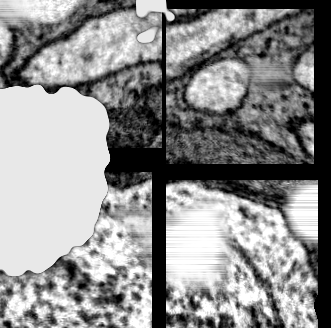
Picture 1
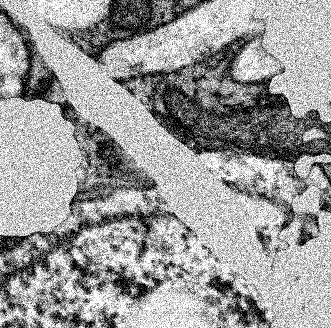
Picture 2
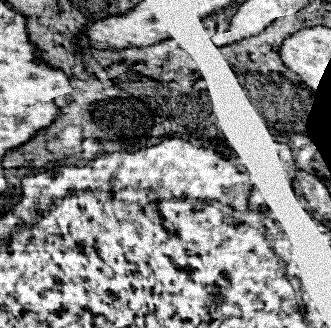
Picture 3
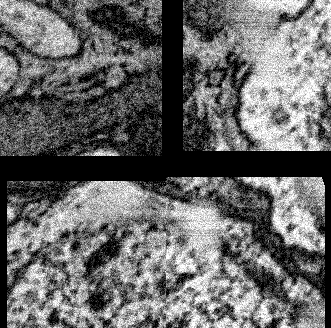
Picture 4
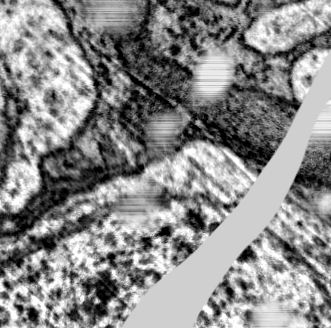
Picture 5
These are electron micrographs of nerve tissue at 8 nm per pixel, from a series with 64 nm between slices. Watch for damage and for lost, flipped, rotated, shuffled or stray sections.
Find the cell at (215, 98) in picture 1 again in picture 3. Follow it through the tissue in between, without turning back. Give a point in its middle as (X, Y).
(270, 7)

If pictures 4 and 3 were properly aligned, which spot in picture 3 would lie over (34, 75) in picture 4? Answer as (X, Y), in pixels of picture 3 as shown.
(258, 50)

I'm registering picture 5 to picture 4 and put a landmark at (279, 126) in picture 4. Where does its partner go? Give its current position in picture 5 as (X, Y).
(46, 112)

